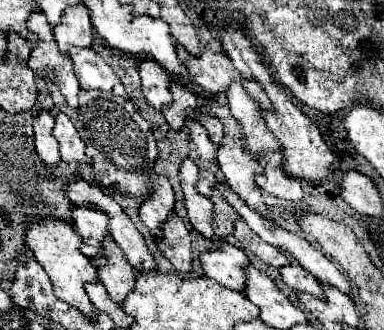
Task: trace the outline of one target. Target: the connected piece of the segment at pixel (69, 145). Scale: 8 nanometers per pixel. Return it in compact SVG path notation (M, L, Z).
M63 112L55 116L53 136L59 142L59 152L61 152L63 162L83 162L85 160L85 142L79 138L69 116L65 116Z

